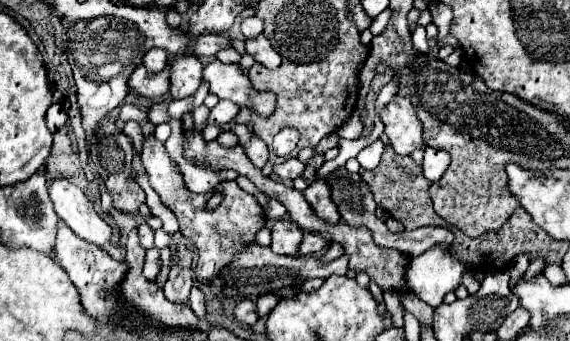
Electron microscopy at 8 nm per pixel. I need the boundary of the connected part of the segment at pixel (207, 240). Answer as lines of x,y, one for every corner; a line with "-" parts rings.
154,133
152,135
144,135
140,159
142,159
142,165
144,165
146,173
148,173
152,189
160,195
162,203
178,217
180,233
188,241
192,241
196,245
196,249
198,249
196,279
200,283
216,279
220,269
230,263
232,253
238,249
238,245
240,243
252,243
256,231
266,225
266,221
262,219
262,207
256,203
256,199
250,193
242,191
236,181
226,181
226,183
218,185
216,189
224,193
224,201
214,211
204,211
204,205
206,205
210,193
196,195
196,193
190,193
184,187
182,175
176,171
174,161
170,159
164,143
158,141
154,137

